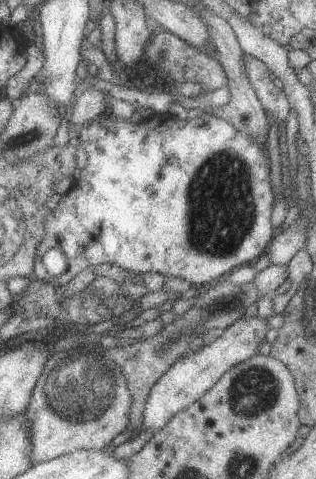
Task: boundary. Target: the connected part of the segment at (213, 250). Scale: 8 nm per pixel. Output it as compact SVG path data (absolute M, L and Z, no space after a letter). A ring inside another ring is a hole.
M209 109L196 118L181 119L178 116L167 117L160 121L159 125L153 128L153 121L146 117L140 121L130 122L130 119L123 119L113 115L104 117L95 117L91 122L75 125L72 120L68 121L68 131L74 140L84 148L88 159L86 166L80 172L77 181L72 184L71 188L62 196L60 204L51 211L48 211L48 220L45 221L45 239L41 241L39 251L37 251L36 268L33 272L34 278L53 283L57 287L69 283L73 277L79 275L81 271L89 268L101 268L105 264L114 263L116 266L133 273L157 272L169 279L181 278L195 285L205 285L212 281L220 281L231 272L233 267L239 267L243 263L254 263L263 254L267 254L270 244L278 229L271 223L271 213L273 213L273 183L271 183L271 167L269 154L265 145L253 137L253 133L243 133L237 129L227 119L221 119L209 111ZM48 249L61 249L67 257L68 268L63 275L51 277L49 271L43 263L43 257Z

